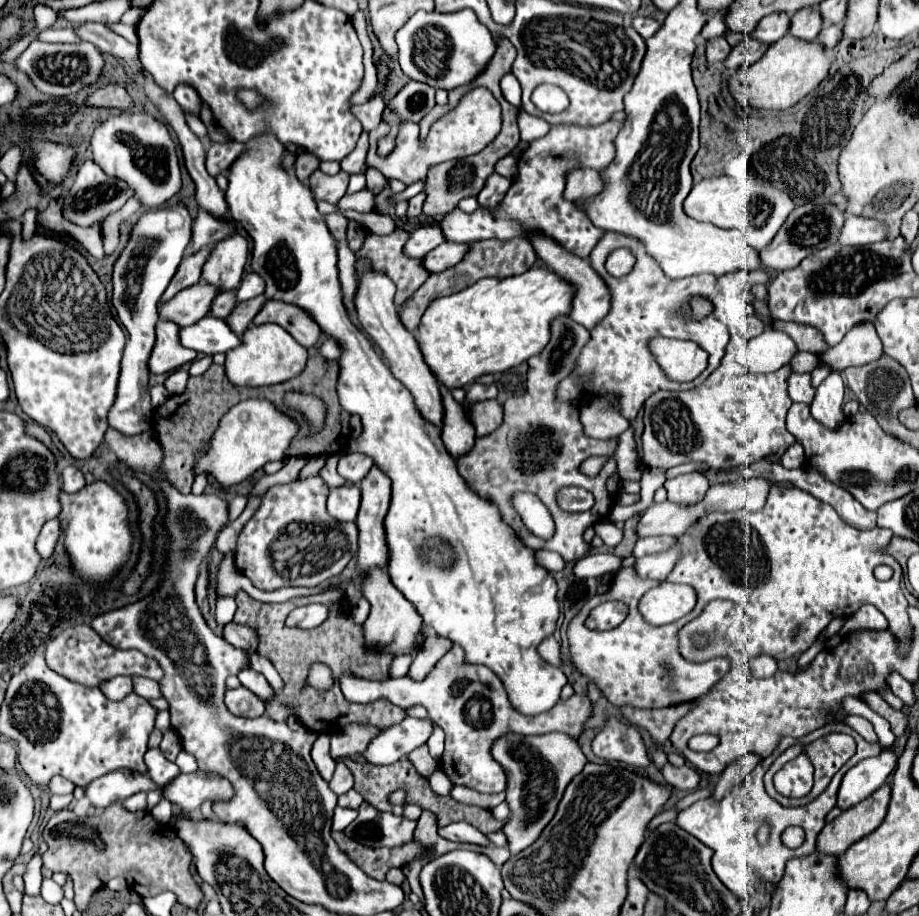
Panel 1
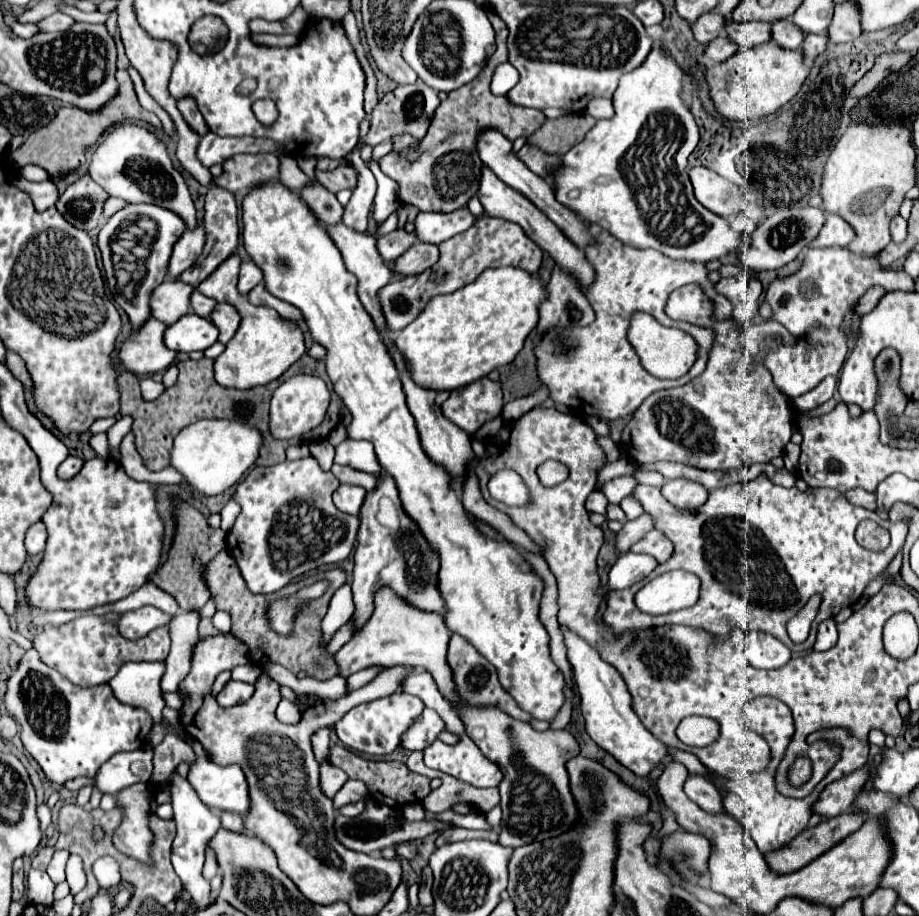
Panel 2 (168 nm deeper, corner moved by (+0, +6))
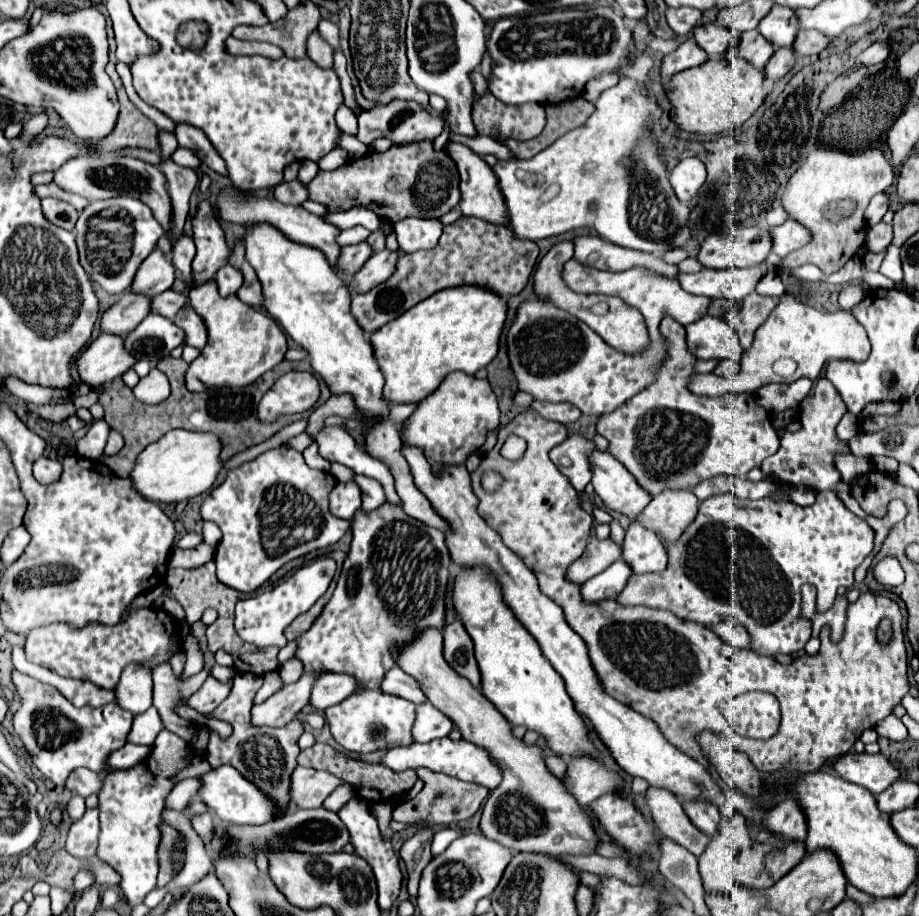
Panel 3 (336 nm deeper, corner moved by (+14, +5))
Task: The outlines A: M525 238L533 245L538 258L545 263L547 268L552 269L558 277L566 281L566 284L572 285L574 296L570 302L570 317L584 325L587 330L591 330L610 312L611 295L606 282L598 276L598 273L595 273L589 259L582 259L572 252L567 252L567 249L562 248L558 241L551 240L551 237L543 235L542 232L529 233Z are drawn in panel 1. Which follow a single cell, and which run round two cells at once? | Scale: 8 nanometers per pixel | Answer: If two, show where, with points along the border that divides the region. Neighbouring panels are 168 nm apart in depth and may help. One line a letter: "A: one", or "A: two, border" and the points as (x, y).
A: one

